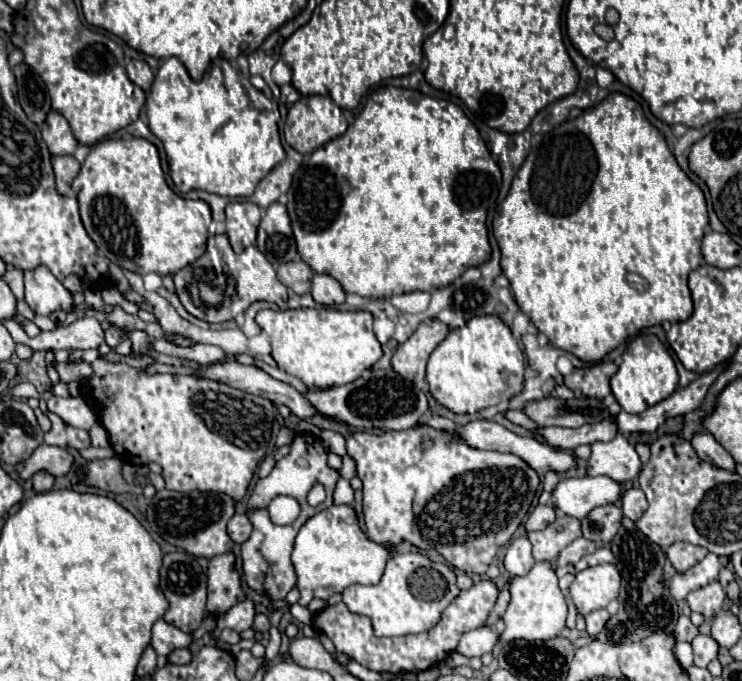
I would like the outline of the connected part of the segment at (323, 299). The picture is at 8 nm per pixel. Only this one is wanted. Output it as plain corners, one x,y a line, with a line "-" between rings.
314,274
310,294
318,304
324,306
340,306
346,300
346,292
342,290
342,286
326,274

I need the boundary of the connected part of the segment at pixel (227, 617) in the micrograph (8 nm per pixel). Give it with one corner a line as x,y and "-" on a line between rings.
250,600
238,602
238,604
232,606
224,616
218,618
218,626
216,626
216,630
214,630
214,638
218,638
224,628
230,628
230,630
236,630
236,632
242,632
242,630
252,628
254,614
256,614
256,612
254,612
254,604
252,604

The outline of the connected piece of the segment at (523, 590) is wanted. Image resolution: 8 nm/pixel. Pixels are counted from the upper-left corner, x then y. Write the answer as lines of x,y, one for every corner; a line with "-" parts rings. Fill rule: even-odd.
536,562
526,576
512,576
510,580
510,604
502,618
506,630
500,638
504,642
512,642
518,638
528,642
556,638
566,626
566,614
568,614
568,606
562,590
558,588
558,578
556,572
552,570
552,564

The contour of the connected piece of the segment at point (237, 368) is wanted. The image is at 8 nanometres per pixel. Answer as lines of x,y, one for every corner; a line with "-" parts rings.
220,362
220,364
210,364
206,368
196,368
194,370
194,376
196,378
204,378
204,380
214,380
214,382
220,382
220,384
228,384
228,386
238,388
238,390
248,392
248,394
262,396
262,398
266,398
270,402
276,402
276,406
284,404
300,420
318,416
318,410
300,392
296,392
292,386
288,386
288,384
284,384
280,380
274,380
270,374
266,374
266,372
262,372
262,370
254,368
254,366
244,366
244,364
238,364
238,362

